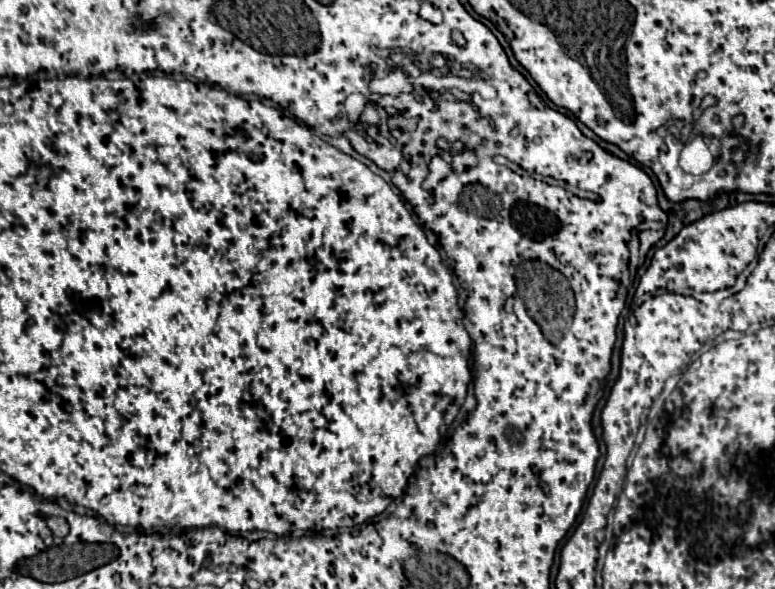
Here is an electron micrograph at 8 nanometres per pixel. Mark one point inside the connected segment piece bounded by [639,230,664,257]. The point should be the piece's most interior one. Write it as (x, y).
(648, 239)

